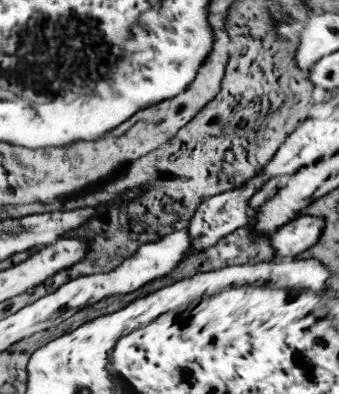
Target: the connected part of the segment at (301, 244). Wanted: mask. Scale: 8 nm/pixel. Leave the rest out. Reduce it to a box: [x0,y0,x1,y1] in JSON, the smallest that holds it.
[270,215,322,259]

